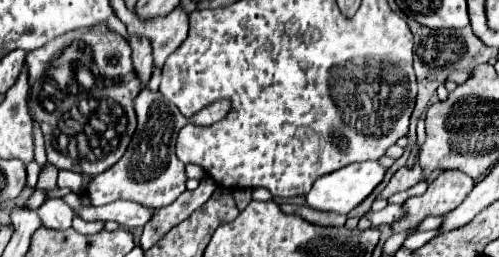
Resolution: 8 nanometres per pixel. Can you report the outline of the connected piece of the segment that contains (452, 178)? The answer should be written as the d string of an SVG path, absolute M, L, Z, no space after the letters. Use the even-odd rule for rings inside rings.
M444 171L422 197L410 197L406 207L406 217L392 225L394 233L414 227L420 219L426 219L430 215L444 215L452 209L456 209L462 199L468 197L472 191L472 177L468 177L462 171Z

